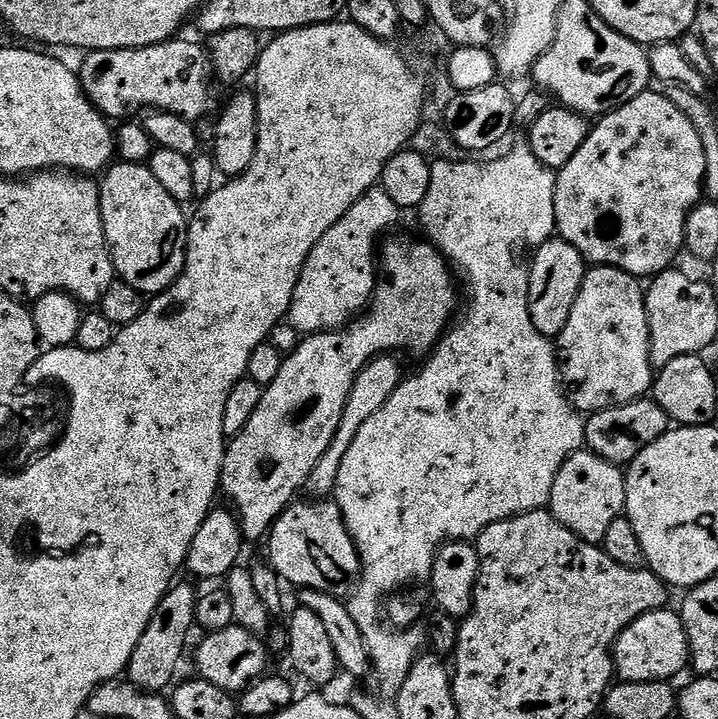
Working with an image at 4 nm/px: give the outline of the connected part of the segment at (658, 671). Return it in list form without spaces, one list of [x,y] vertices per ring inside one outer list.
[[[665,606],[642,614],[616,640],[612,647],[612,662],[614,672],[621,681],[633,684],[634,682],[654,682],[655,680],[675,681],[675,676],[690,664],[688,654],[688,635],[679,611]]]

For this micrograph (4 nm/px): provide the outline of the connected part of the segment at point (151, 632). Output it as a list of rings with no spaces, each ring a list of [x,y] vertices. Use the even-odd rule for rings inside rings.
[[[173,583],[168,593],[162,598],[162,602],[158,602],[154,610],[154,618],[150,618],[150,626],[146,626],[142,638],[138,638],[138,646],[134,646],[134,654],[130,654],[126,679],[128,683],[141,688],[144,692],[160,694],[165,691],[164,687],[167,689],[173,683],[172,675],[175,674],[176,667],[184,656],[188,635],[194,632],[198,592],[190,585],[180,583]]]

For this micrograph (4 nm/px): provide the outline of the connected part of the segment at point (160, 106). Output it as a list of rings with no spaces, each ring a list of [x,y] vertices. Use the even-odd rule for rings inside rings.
[[[180,39],[141,48],[88,52],[84,65],[78,68],[81,90],[89,102],[112,122],[131,117],[128,115],[139,108],[169,112],[193,122],[200,122],[203,116],[211,117],[217,111],[218,103],[212,79],[214,73],[205,45]]]

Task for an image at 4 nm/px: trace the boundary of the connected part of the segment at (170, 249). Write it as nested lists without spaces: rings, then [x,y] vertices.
[[[113,163],[103,173],[99,186],[102,226],[117,277],[134,286],[134,290],[143,292],[148,298],[165,292],[184,271],[184,255],[188,249],[188,220],[186,212],[184,216],[185,209],[177,200],[170,198],[170,194],[166,194],[166,190],[159,185],[158,178],[154,178],[147,163]]]

